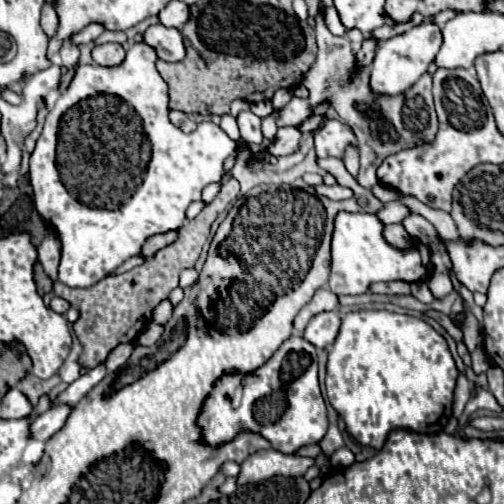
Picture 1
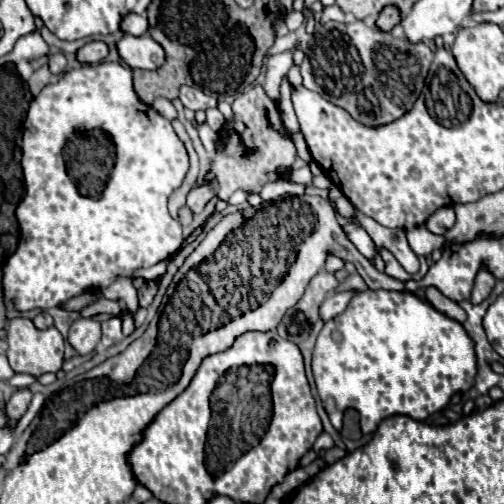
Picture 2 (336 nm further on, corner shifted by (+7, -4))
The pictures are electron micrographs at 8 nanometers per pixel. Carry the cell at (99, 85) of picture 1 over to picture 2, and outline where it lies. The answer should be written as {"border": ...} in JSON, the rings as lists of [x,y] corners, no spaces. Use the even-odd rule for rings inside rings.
{"border":[[[98,63],[98,65],[82,65],[80,69],[72,69],[68,73],[64,73],[60,77],[60,81],[56,83],[50,83],[46,85],[40,95],[30,103],[30,109],[28,109],[28,115],[26,115],[26,121],[24,121],[24,135],[22,135],[22,169],[24,169],[24,183],[26,183],[26,195],[24,199],[18,203],[16,207],[16,219],[18,219],[18,225],[20,225],[20,241],[18,241],[18,249],[8,257],[8,261],[2,265],[2,289],[4,289],[4,303],[6,307],[10,309],[16,309],[16,311],[32,311],[32,309],[50,309],[50,307],[56,307],[84,291],[90,291],[90,289],[106,289],[112,281],[120,279],[120,277],[130,277],[132,271],[140,269],[140,267],[152,267],[164,259],[168,259],[170,255],[174,255],[180,247],[182,247],[182,241],[184,241],[184,235],[182,235],[182,225],[170,217],[168,213],[168,207],[166,207],[166,201],[168,201],[168,195],[182,185],[184,177],[186,177],[186,171],[188,171],[188,153],[186,153],[186,147],[182,145],[182,141],[176,137],[172,125],[168,119],[164,119],[160,113],[156,113],[150,105],[142,103],[136,93],[134,93],[134,87],[132,87],[132,71],[130,67],[122,65],[122,63]],[[94,131],[104,131],[112,145],[114,145],[114,151],[116,151],[116,163],[108,175],[108,181],[104,185],[104,191],[100,197],[86,197],[86,195],[80,195],[74,179],[68,175],[66,171],[66,161],[64,161],[64,147],[70,139],[74,139],[76,135],[86,135],[86,133],[94,133]]]}

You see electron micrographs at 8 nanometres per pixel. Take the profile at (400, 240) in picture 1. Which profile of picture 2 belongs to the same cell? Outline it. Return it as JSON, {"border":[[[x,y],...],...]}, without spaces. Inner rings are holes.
{"border":[[[424,225],[414,227],[412,231],[406,233],[408,235],[408,243],[412,247],[412,251],[416,255],[430,255],[434,249],[440,249],[444,245],[444,237],[442,235],[432,235]]]}

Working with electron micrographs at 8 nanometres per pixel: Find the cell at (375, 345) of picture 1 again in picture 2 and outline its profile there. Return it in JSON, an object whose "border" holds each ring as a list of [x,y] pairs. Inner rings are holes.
{"border":[[[366,289],[348,303],[344,313],[324,323],[314,347],[312,373],[322,403],[334,401],[334,407],[328,411],[332,425],[340,431],[344,411],[356,409],[360,413],[360,429],[368,435],[390,415],[408,415],[424,421],[428,415],[440,411],[452,395],[468,391],[476,377],[476,353],[474,341],[462,323],[436,311],[416,293]]]}

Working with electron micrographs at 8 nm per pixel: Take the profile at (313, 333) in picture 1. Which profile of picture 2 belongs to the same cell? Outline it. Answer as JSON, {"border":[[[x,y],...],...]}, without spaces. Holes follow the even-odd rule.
{"border":[[[340,291],[340,293],[328,295],[328,299],[324,299],[324,303],[320,305],[320,315],[322,315],[322,319],[324,319],[324,321],[330,321],[332,317],[340,315],[340,313],[348,307],[348,303],[350,303],[350,299],[352,299],[354,295],[356,295],[354,291]]]}

